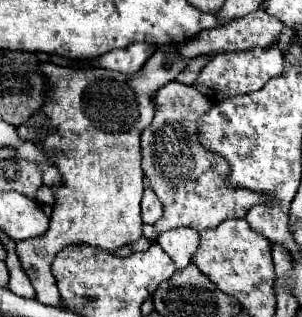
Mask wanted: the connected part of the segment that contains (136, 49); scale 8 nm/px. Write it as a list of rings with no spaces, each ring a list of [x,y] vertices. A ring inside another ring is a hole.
[[[138,42],[138,44],[130,44],[128,48],[112,50],[104,54],[102,58],[92,60],[92,66],[100,66],[106,70],[122,72],[122,74],[134,74],[136,70],[142,68],[142,64],[146,64],[146,60],[152,54],[154,54],[154,44]]]

